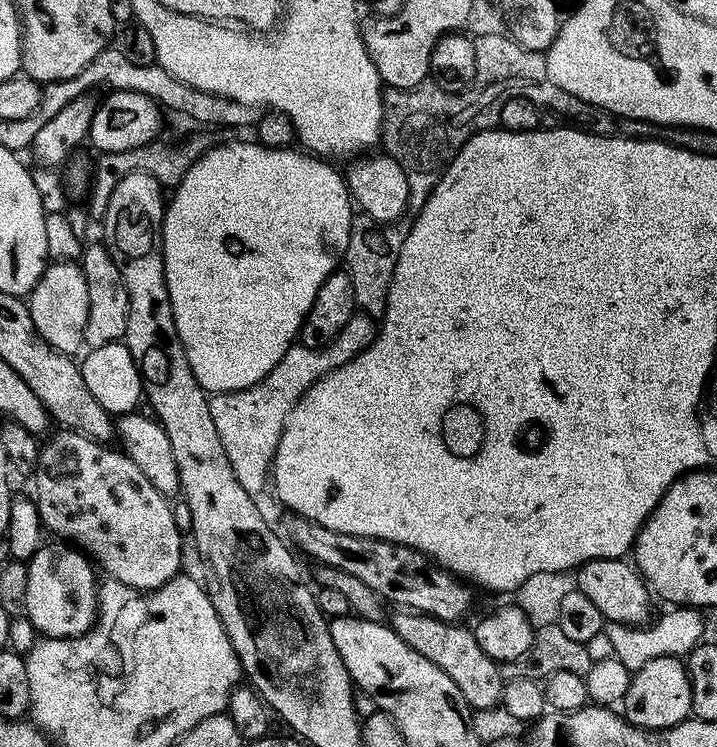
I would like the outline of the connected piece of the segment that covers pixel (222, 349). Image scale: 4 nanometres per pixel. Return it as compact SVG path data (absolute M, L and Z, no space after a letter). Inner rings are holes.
M225 142L220 147L206 153L193 168L186 174L183 182L175 188L171 193L170 203L167 205L164 213L164 269L166 270L166 286L170 290L170 302L174 306L174 322L178 330L178 338L182 342L182 346L186 350L186 358L190 358L190 370L194 370L194 378L198 378L198 382L209 394L219 394L222 392L241 392L247 388L258 386L266 377L274 370L274 366L278 366L278 362L282 362L282 358L286 358L286 354L297 343L302 326L308 320L310 310L314 306L314 298L318 298L318 290L322 290L322 286L326 282L326 278L330 278L333 272L341 267L342 261L348 255L348 247L350 246L350 234L352 233L352 221L354 219L354 201L352 193L348 190L347 179L343 175L340 176L335 172L333 165L323 158L317 158L311 154L300 152L288 152L287 147L283 148L266 148L259 142L253 144L231 144Z

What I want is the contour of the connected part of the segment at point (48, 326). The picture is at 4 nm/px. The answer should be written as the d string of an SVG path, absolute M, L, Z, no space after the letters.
M49 263L47 270L44 271L38 282L38 286L32 291L30 307L36 332L51 348L58 350L63 356L75 357L76 351L85 347L86 322L90 322L90 290L86 287L84 270L79 263Z

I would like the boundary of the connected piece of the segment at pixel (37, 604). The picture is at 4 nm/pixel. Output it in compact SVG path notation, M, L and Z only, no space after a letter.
M64 542L52 543L40 548L28 564L29 585L24 611L41 637L49 640L73 640L85 636L96 626L100 610L97 569L93 561L75 547Z

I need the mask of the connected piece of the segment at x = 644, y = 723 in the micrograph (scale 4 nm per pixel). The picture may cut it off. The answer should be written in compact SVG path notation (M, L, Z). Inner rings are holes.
M675 656L658 658L641 672L635 673L623 702L622 712L636 728L649 730L677 728L689 719L693 715L692 680L688 677L685 661Z

